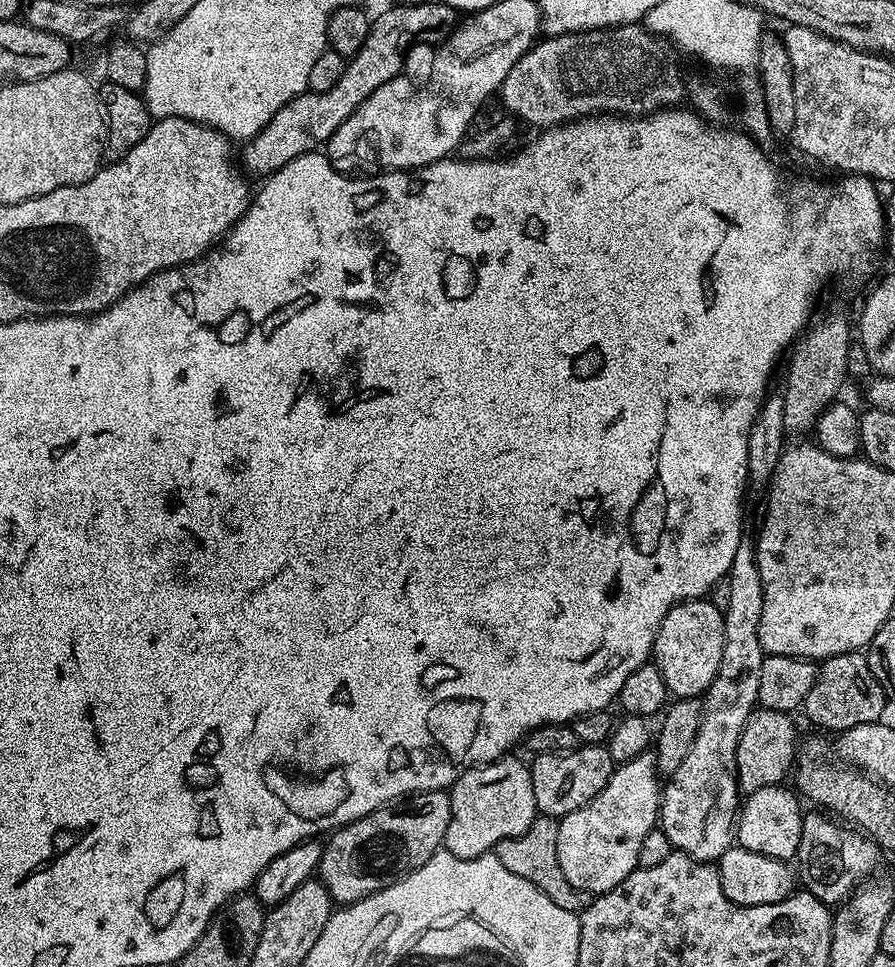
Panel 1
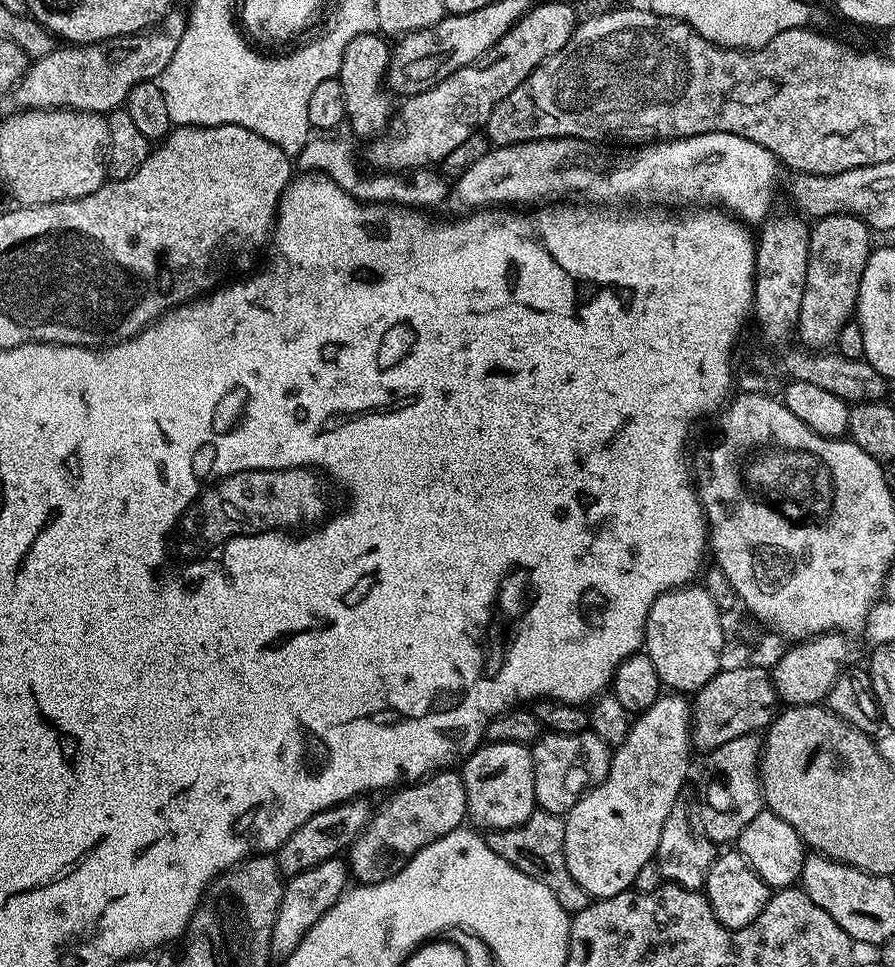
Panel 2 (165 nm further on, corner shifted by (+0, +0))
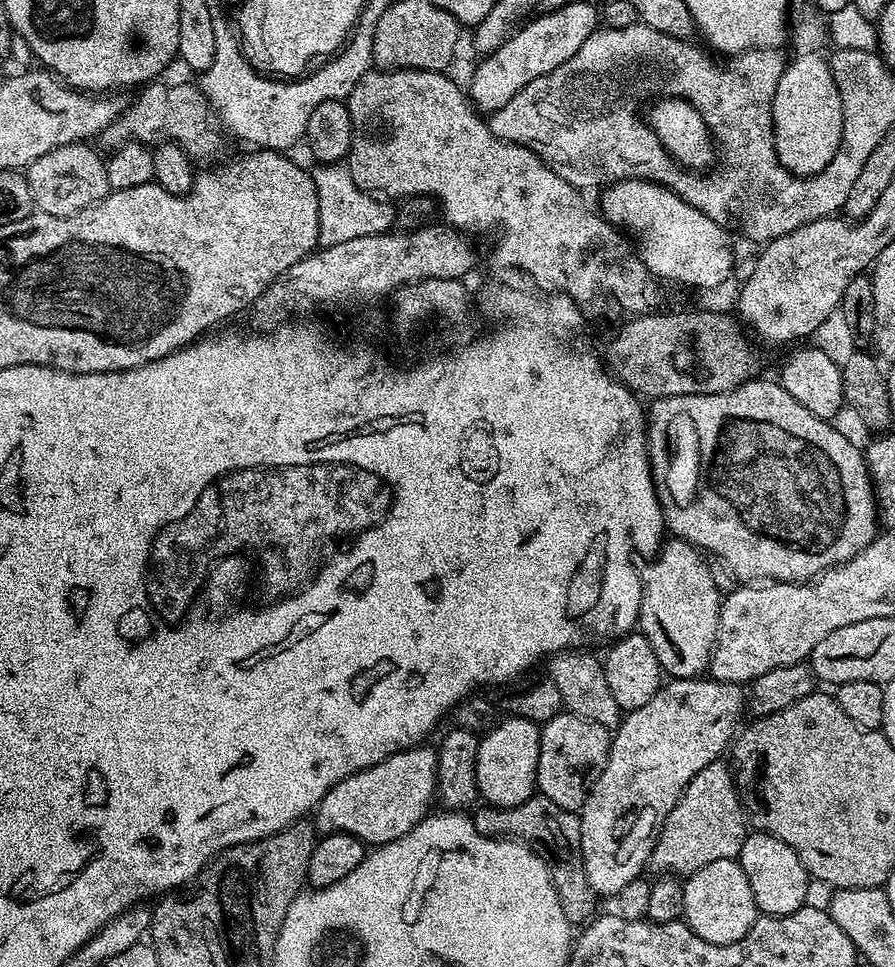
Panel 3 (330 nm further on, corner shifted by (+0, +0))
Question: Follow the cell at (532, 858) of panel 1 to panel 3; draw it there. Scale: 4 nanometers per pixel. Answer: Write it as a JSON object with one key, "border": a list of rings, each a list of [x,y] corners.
{"border":[[[533,794],[518,806],[477,807],[471,813],[471,817],[474,830],[478,830],[478,834],[494,836],[497,840],[519,840],[521,844],[531,848],[537,856],[542,857],[568,924],[583,926],[597,915],[598,897],[590,882],[586,882],[586,870],[582,866],[582,830],[577,813],[562,810],[562,806],[554,806],[550,798]]]}

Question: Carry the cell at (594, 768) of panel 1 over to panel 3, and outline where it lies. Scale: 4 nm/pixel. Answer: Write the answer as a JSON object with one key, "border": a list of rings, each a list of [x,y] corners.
{"border":[[[567,710],[547,720],[540,729],[536,767],[539,795],[550,798],[550,802],[562,806],[562,810],[579,813],[594,782],[598,782],[602,770],[606,770],[612,737],[613,733],[606,726],[598,726],[598,722],[590,722]]]}

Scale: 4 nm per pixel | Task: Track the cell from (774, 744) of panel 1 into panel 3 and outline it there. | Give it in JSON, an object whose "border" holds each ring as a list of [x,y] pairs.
{"border":[[[723,759],[715,760],[710,762],[710,766],[698,770],[694,778],[690,778],[682,798],[678,798],[674,810],[670,810],[660,831],[660,837],[656,839],[650,861],[651,867],[653,869],[656,867],[657,873],[675,874],[677,877],[684,878],[697,872],[702,866],[710,866],[710,862],[736,860],[744,845],[744,838],[749,835],[749,832],[744,805],[740,803],[740,797],[736,794],[736,781],[733,773]]]}

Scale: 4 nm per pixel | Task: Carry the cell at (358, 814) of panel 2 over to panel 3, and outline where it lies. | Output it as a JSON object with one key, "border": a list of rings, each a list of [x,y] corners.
{"border":[[[417,746],[414,748],[407,748],[401,752],[394,753],[393,756],[388,756],[382,762],[378,762],[374,766],[370,766],[366,770],[361,772],[355,772],[350,774],[346,778],[342,778],[342,782],[338,782],[335,786],[332,787],[326,795],[320,799],[319,804],[316,805],[314,809],[314,827],[317,833],[323,834],[325,836],[333,836],[336,832],[345,832],[351,836],[357,836],[357,838],[364,843],[366,846],[379,846],[382,844],[389,844],[394,842],[398,838],[402,838],[410,830],[414,830],[414,826],[418,826],[426,817],[429,815],[432,800],[434,804],[434,797],[438,792],[438,752],[435,747],[428,748],[429,746]]]}

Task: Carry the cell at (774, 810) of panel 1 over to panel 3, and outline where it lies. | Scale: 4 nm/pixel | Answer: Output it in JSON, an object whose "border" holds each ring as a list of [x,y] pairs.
{"border":[[[753,831],[744,838],[738,863],[746,874],[746,882],[750,882],[750,890],[754,890],[757,909],[763,915],[785,916],[805,907],[807,900],[804,899],[808,896],[810,877],[802,866],[798,854],[794,854],[794,850],[786,846],[786,842],[765,832]]]}

